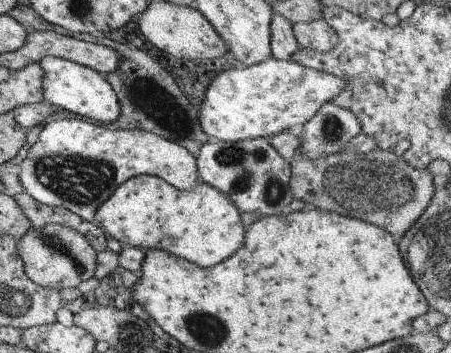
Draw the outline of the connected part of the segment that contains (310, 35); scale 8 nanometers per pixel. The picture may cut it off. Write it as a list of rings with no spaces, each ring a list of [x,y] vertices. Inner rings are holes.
[[[325,20],[294,23],[293,33],[302,48],[326,53],[338,44],[336,31]]]

